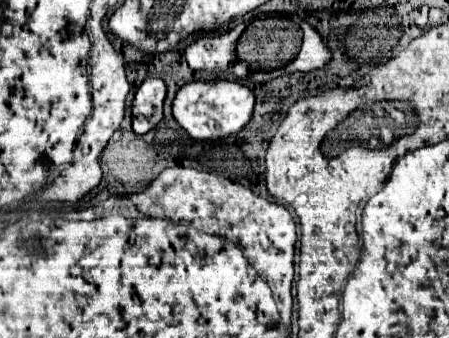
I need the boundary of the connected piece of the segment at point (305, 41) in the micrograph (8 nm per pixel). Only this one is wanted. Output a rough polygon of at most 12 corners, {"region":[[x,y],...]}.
{"region":[[302,25],[296,69],[322,69],[332,59],[324,39]]}

